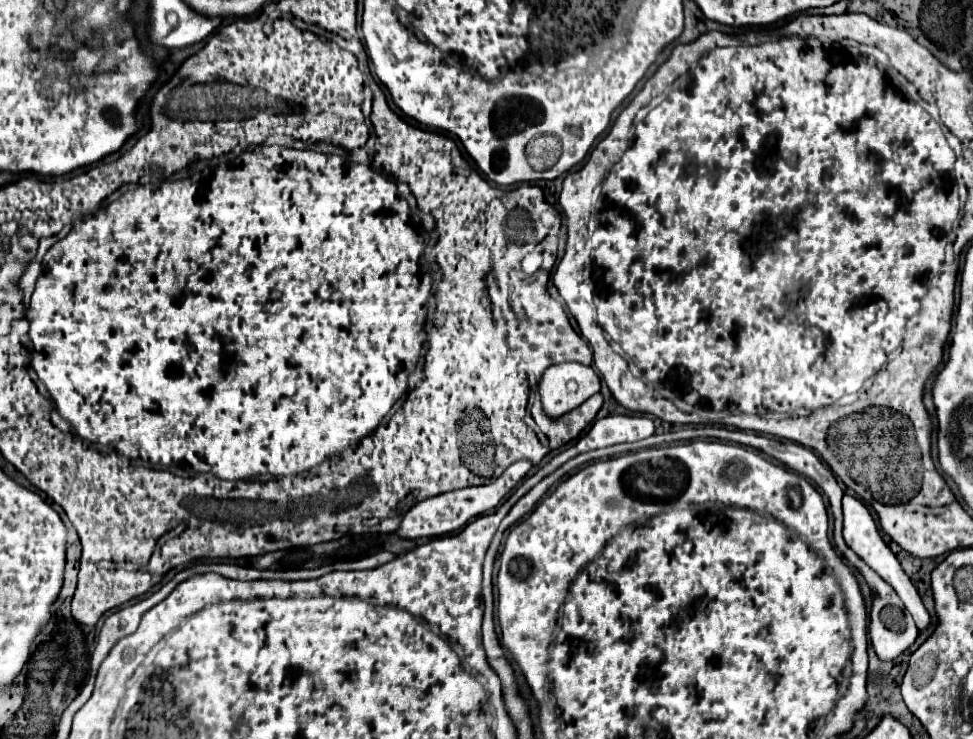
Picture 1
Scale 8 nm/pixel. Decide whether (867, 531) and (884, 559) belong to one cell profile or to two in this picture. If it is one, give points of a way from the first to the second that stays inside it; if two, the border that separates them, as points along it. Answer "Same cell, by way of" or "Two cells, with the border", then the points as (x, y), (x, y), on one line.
Same cell, by way of (877, 546)

